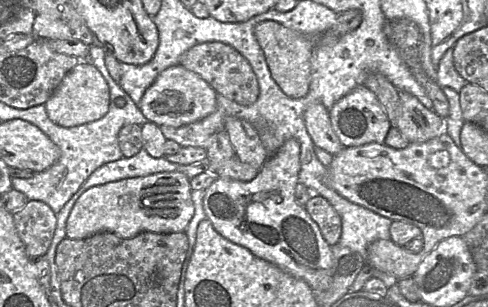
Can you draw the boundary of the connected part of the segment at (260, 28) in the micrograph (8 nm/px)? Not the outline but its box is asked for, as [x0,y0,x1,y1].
[254,20,313,98]

